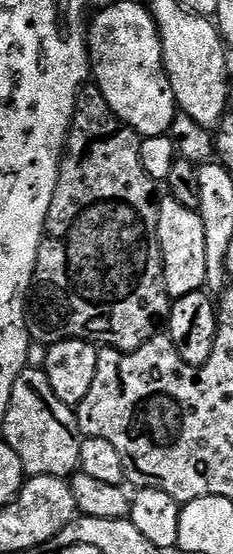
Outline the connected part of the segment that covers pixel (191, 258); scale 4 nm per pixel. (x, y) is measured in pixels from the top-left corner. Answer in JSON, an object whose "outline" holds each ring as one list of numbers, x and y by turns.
{"outline":[[173,196,164,197,163,201,158,202,157,236,161,247,164,287,174,300,185,297,187,293,202,290,210,274,207,269,206,233,200,212,181,205]]}

